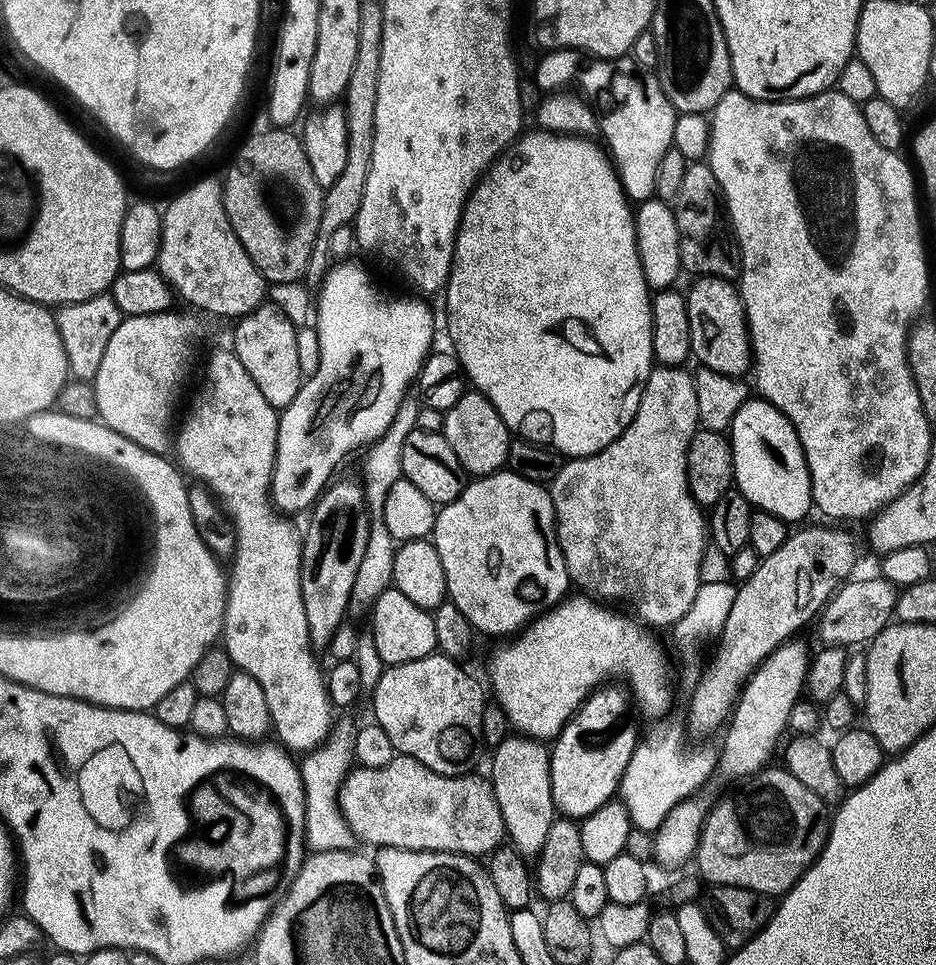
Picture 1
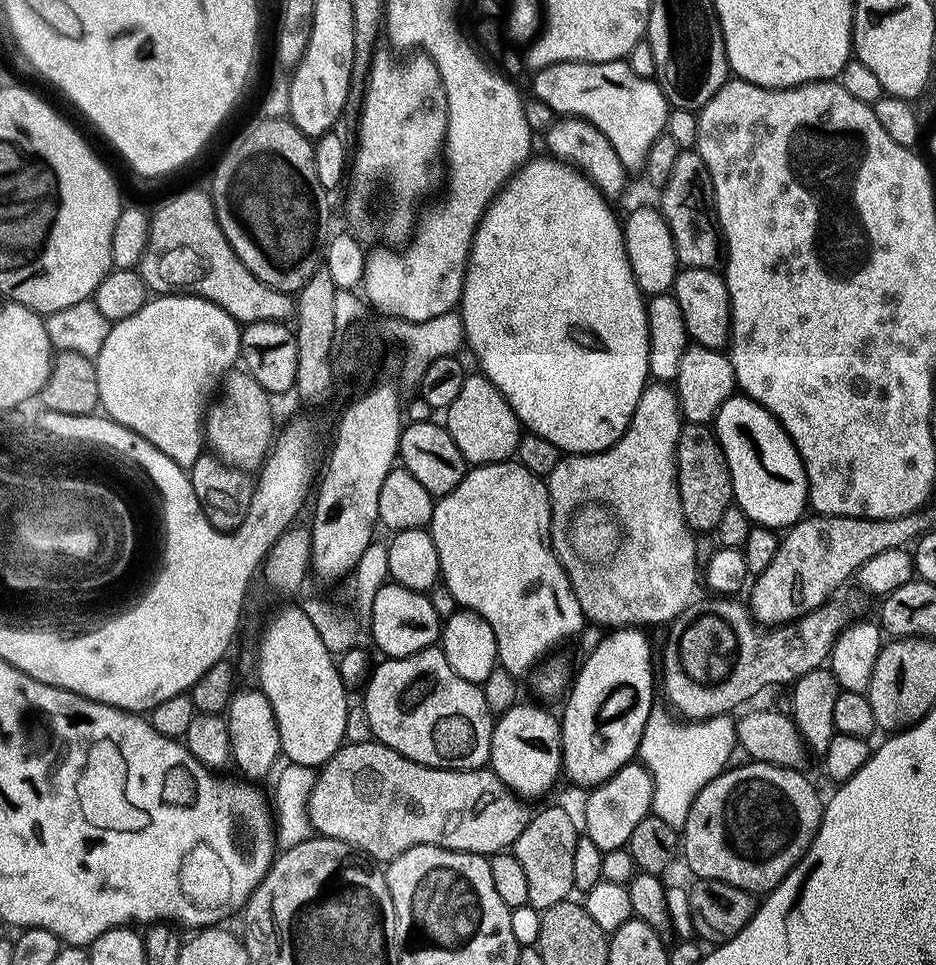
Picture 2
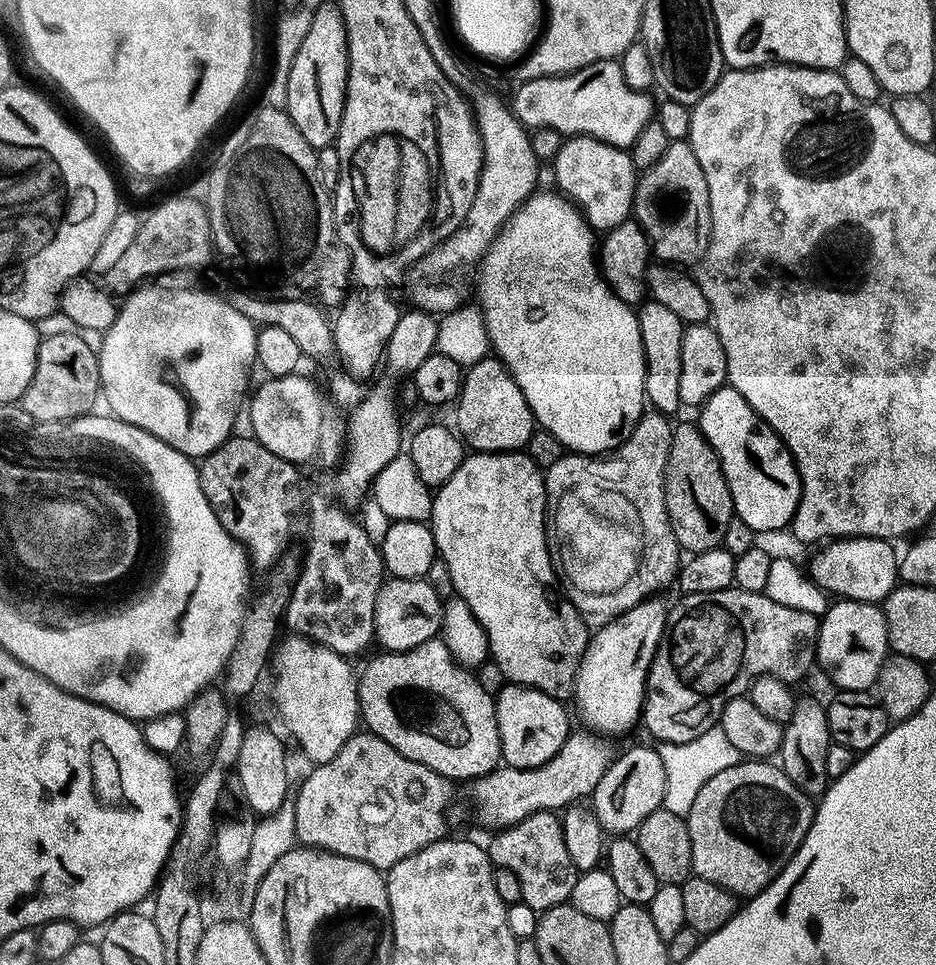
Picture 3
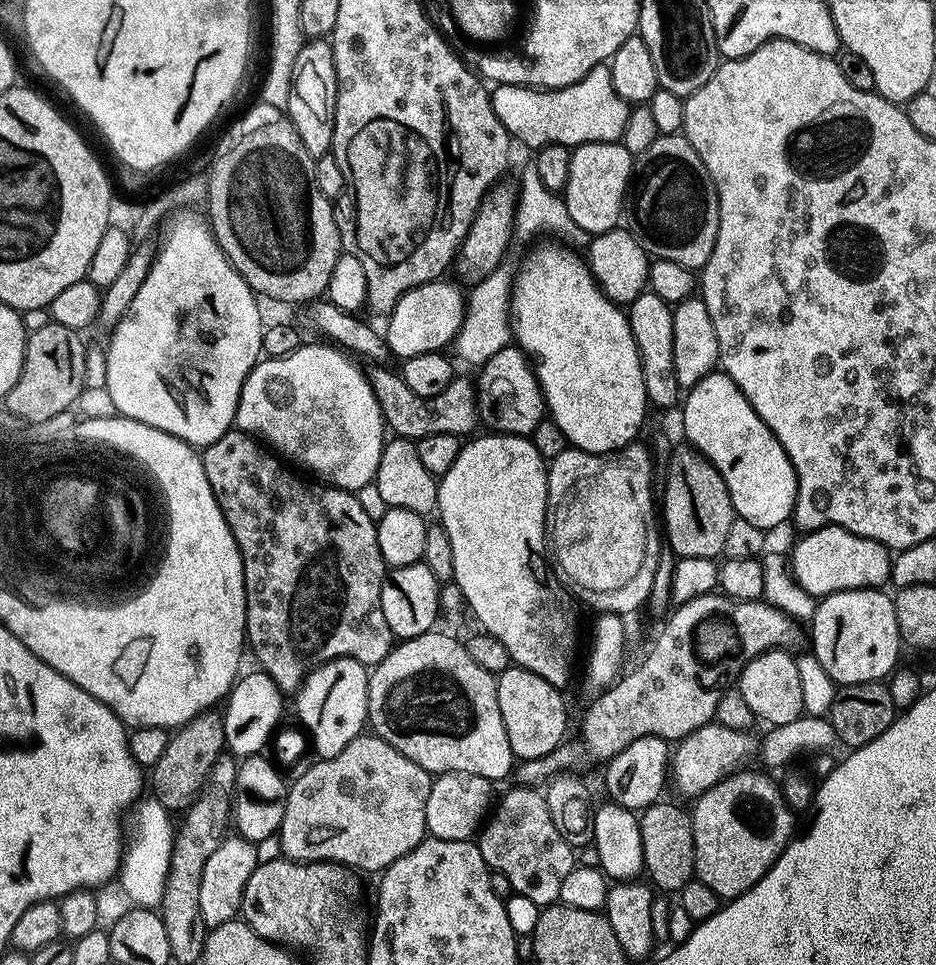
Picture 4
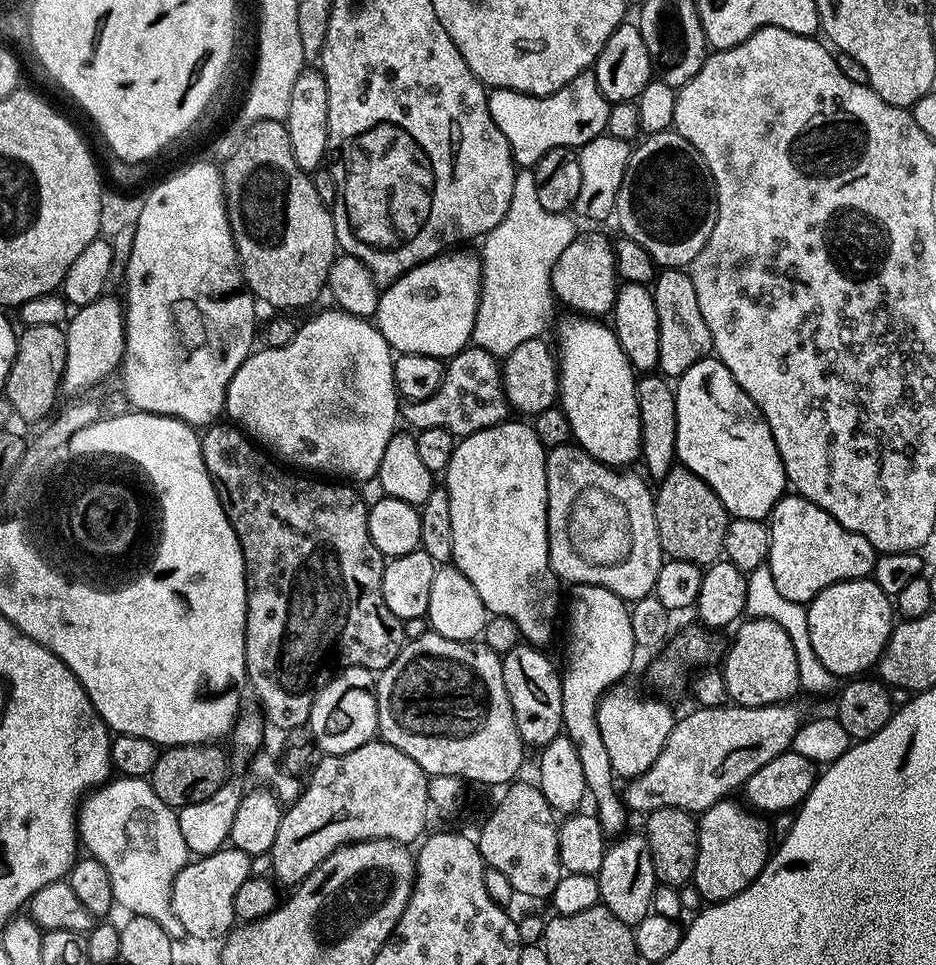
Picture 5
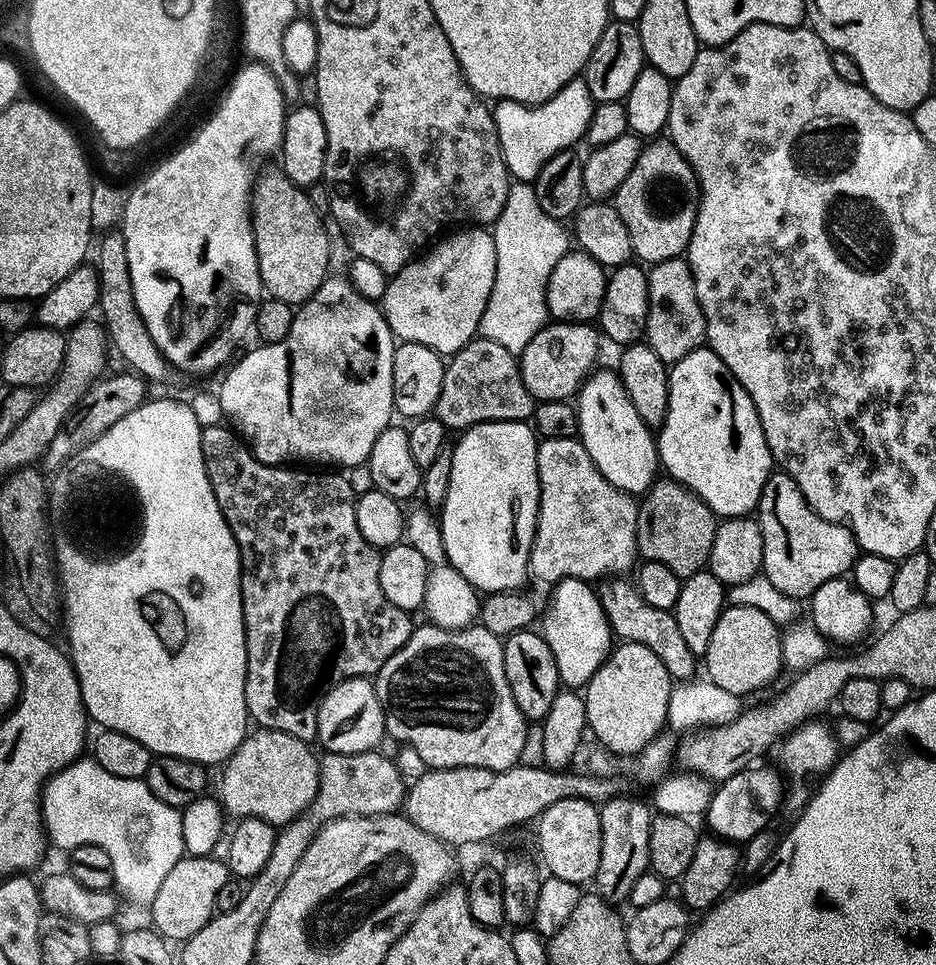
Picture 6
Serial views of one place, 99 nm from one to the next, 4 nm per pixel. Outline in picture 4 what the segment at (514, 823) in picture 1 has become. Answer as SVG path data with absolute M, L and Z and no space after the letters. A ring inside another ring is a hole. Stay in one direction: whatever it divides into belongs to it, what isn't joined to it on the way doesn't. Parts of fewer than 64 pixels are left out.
M511 666L496 676L498 710L502 710L502 722L506 726L506 738L510 738L510 750L517 761L540 760L549 756L565 743L564 731L568 728L568 708L564 705L561 689L550 686L546 678L525 668Z

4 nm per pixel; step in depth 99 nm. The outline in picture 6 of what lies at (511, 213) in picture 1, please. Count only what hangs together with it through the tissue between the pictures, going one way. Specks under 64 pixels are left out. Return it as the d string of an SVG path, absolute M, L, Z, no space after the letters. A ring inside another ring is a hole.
M593 371L578 393L578 439L606 482L629 494L643 494L656 483L656 468L658 472L661 467L657 437L638 418L638 410L634 410L634 402L630 402L619 375L615 371L600 371Z

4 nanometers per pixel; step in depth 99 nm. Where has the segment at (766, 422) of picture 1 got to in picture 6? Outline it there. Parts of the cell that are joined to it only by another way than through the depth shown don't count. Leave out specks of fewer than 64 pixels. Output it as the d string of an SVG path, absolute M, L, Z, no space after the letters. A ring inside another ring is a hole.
M707 346L696 348L690 354L686 354L686 358L682 358L676 364L671 365L668 374L668 413L664 419L664 425L658 429L658 451L663 471L668 471L665 473L667 473L671 479L680 481L680 483L686 485L694 495L703 498L706 506L710 506L710 510L715 512L717 517L720 518L748 516L749 514L755 513L760 502L762 490L766 486L768 477L771 476L774 471L772 451L766 446L766 434L762 430L762 422L758 418L758 410L754 406L750 394L746 394L746 390L738 382L738 378L734 378L734 374L730 374L726 362L722 362L722 358L718 358L718 354L714 354L712 349Z

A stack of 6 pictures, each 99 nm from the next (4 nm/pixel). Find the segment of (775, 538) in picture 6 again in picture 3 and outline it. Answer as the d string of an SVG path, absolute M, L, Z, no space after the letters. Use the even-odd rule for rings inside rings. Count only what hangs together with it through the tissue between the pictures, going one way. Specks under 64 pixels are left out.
M853 536L833 539L821 548L824 549L812 560L810 577L833 597L879 605L896 589L900 562L898 552L892 549L895 547L889 541L876 540L872 536Z

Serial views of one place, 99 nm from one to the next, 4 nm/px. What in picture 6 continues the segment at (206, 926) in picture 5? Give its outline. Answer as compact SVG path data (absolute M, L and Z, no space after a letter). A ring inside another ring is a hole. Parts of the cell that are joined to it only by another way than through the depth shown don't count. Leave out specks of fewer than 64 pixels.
M185 855L166 875L152 899L151 923L157 932L170 942L183 942L208 924L216 914L220 892L230 880L227 863L209 856Z

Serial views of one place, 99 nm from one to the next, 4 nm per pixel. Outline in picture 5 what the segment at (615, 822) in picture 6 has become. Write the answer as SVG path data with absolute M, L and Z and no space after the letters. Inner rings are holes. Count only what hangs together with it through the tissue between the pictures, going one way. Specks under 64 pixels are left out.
M629 831L621 835L617 844L609 843L604 849L602 866L597 873L600 901L616 918L627 925L636 926L651 913L653 890L657 888L654 862L644 834Z

